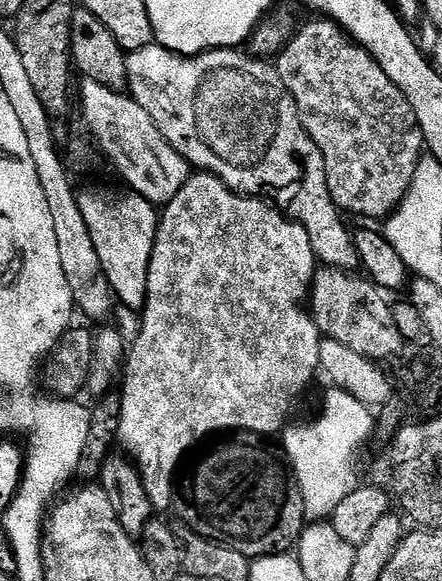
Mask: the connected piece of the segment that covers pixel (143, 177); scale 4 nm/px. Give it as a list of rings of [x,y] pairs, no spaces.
[[[84,80],[81,85],[80,112],[88,127],[87,135],[94,141],[99,155],[116,167],[117,174],[131,191],[154,205],[169,204],[174,194],[178,194],[194,174],[188,160],[182,158],[166,138],[162,138],[150,114],[146,114],[131,95],[115,92],[93,80]]]

